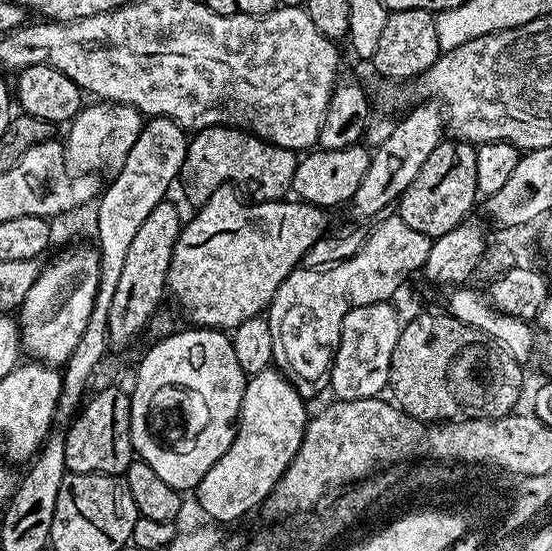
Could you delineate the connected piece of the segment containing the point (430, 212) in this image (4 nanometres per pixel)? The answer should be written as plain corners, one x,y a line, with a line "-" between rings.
442,139
431,151
427,163
419,167
419,175
411,179
411,187
403,191
403,195
395,202
395,213
407,223
407,227
421,232
431,238
447,235
455,227
466,224
473,204
479,201
477,191
477,172
475,159
477,151
467,141
456,139

